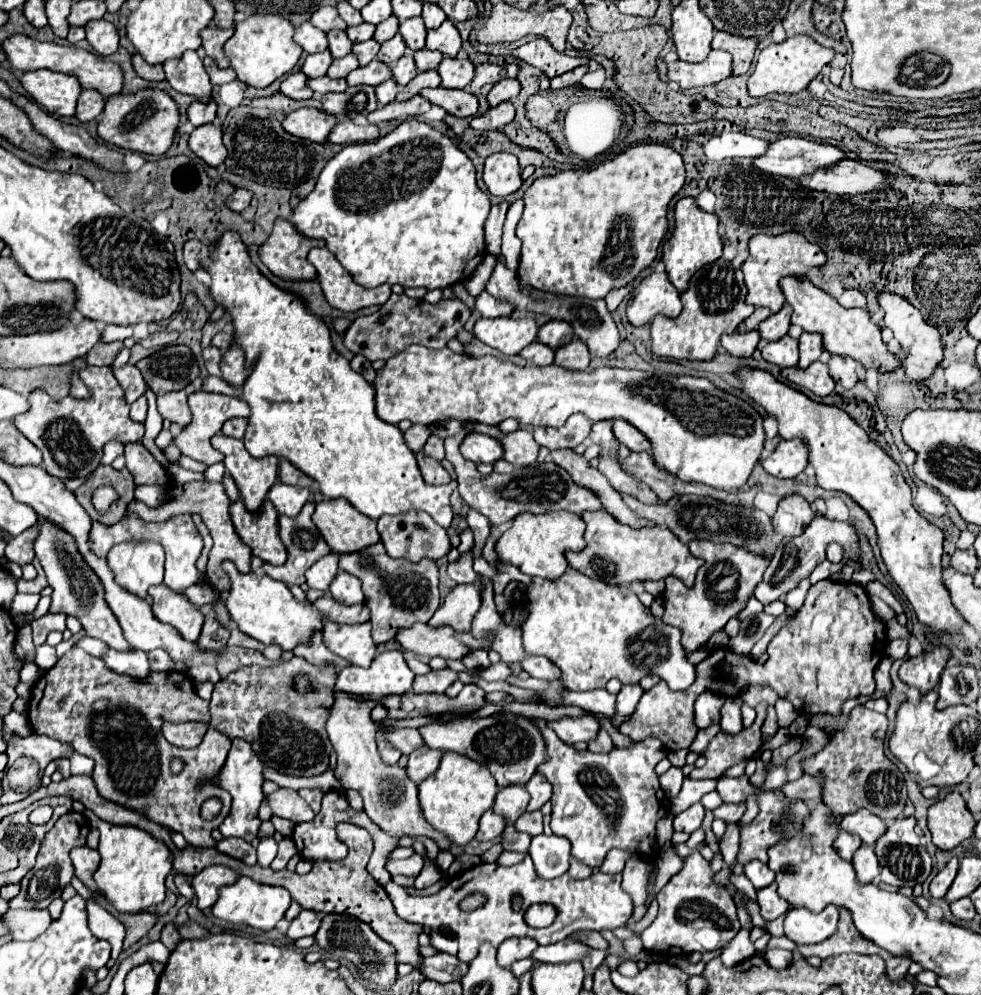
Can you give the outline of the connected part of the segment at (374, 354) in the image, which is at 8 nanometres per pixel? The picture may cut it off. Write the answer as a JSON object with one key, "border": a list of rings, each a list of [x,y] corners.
{"border":[[[391,295],[389,301],[377,313],[367,317],[357,317],[351,323],[351,327],[345,331],[343,341],[345,347],[355,355],[359,353],[369,361],[379,361],[379,359],[387,361],[413,343],[429,349],[443,349],[447,341],[453,339],[457,331],[467,323],[467,319],[469,319],[469,309],[459,299],[451,299],[451,301],[441,299],[439,303],[431,305],[423,299],[419,301],[419,299],[409,299],[405,295]]]}

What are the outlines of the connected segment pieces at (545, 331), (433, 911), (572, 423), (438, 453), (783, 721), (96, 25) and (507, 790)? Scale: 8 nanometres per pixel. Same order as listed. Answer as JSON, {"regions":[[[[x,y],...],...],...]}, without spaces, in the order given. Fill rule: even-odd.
{"regions":[[[[549,321],[539,329],[537,341],[549,345],[551,349],[559,349],[573,339],[573,329],[567,321]]],[[[525,857],[523,863],[511,865],[511,867],[503,867],[497,863],[481,863],[473,869],[463,871],[461,875],[453,877],[437,895],[415,897],[415,895],[409,895],[403,887],[395,885],[393,881],[389,881],[385,885],[385,891],[391,897],[395,913],[401,919],[419,923],[427,931],[429,929],[451,931],[459,943],[457,959],[463,963],[469,963],[473,959],[473,955],[477,953],[479,945],[485,941],[489,941],[493,947],[499,947],[509,937],[531,937],[539,945],[549,945],[549,943],[557,943],[557,941],[569,937],[573,931],[579,931],[579,929],[603,931],[603,929],[623,927],[633,913],[631,897],[621,889],[619,873],[617,875],[593,873],[591,877],[587,877],[583,881],[575,881],[567,873],[561,877],[555,877],[555,879],[543,879],[535,873],[531,857]],[[475,891],[485,893],[489,897],[489,901],[483,907],[469,911],[469,913],[457,909],[457,899],[465,899],[467,895],[471,895]],[[517,893],[523,897],[521,911],[511,909],[511,897]],[[533,903],[549,903],[557,909],[557,917],[551,923],[551,927],[533,929],[523,921],[523,913]]],[[[577,413],[577,415],[571,415],[563,427],[559,427],[559,429],[555,429],[555,427],[537,427],[533,431],[533,435],[535,435],[535,441],[539,445],[547,447],[549,451],[573,449],[573,447],[577,447],[579,443],[583,443],[587,439],[587,435],[591,431],[591,425],[593,425],[591,419]]],[[[431,435],[423,449],[425,449],[425,453],[427,453],[429,457],[433,457],[433,459],[437,459],[437,461],[443,461],[443,457],[445,457],[443,439],[441,439],[441,437],[437,437],[437,435]]],[[[779,699],[774,707],[778,714],[778,725],[780,727],[789,727],[799,715],[791,703],[784,699]]],[[[97,19],[97,21],[89,21],[85,25],[87,31],[87,41],[89,45],[99,53],[99,55],[113,55],[119,47],[119,35],[113,23]]],[[[523,785],[503,787],[497,791],[493,811],[503,815],[507,819],[507,825],[513,825],[515,819],[525,811],[527,803],[529,803],[529,793]]]]}

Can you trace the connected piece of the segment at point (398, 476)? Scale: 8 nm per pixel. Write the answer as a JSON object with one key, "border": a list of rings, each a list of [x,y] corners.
{"border":[[[227,231],[215,243],[217,261],[203,261],[203,269],[211,275],[213,283],[209,287],[215,303],[221,303],[231,315],[235,327],[235,341],[243,345],[247,361],[255,363],[251,377],[243,385],[243,399],[251,407],[249,427],[245,433],[245,449],[253,457],[285,457],[297,469],[307,473],[319,483],[321,493],[327,499],[343,497],[359,513],[379,519],[381,515],[399,515],[407,511],[425,511],[441,527],[449,527],[453,519],[453,509],[449,497],[455,483],[449,485],[427,485],[421,477],[413,451],[405,445],[399,427],[381,421],[375,415],[375,389],[369,385],[361,373],[349,367],[349,361],[339,355],[329,337],[329,327],[305,309],[305,303],[293,293],[281,291],[269,279],[265,279],[259,269],[251,263],[247,247],[241,243],[239,233]]]}

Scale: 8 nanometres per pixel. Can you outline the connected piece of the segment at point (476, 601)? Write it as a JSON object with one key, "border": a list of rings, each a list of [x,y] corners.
{"border":[[[457,585],[435,611],[427,625],[431,627],[451,627],[455,631],[471,631],[471,619],[481,605],[479,585]]]}

